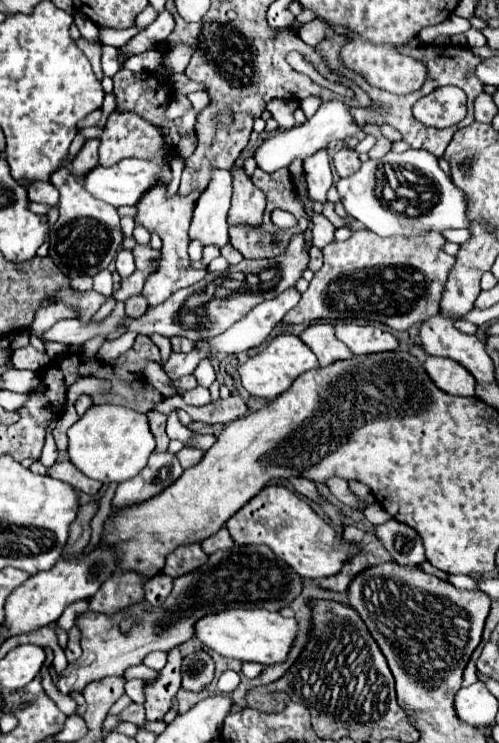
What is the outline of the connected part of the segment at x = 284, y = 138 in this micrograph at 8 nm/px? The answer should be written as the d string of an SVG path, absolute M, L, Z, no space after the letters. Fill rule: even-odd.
M332 98L328 100L326 104L322 104L318 108L318 112L308 120L304 122L302 126L294 126L292 130L286 130L286 132L280 132L276 136L270 136L268 140L264 140L258 148L256 148L256 162L262 170L266 172L276 172L276 168L286 168L290 164L290 160L294 158L306 158L310 156L312 152L316 152L318 148L326 148L332 140L336 142L342 142L346 138L357 138L363 140L366 134L360 130L360 126L356 124L356 120L352 118L350 114L350 106L344 104L342 100L338 98Z

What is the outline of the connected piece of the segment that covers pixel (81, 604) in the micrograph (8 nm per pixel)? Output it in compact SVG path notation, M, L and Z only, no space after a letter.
M79 600L75 603L70 604L63 612L61 617L57 620L58 626L64 631L69 631L72 628L78 616L83 614L88 609L88 600Z

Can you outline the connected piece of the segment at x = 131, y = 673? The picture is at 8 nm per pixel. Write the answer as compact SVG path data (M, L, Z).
M140 664L140 665L128 668L125 671L124 679L126 681L132 680L132 679L141 679L143 681L147 681L147 680L155 678L157 674L158 674L157 671L148 668L144 664Z

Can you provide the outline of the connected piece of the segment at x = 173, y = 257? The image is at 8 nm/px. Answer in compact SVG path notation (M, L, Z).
M154 184L150 186L144 196L140 198L140 202L136 204L136 216L134 216L134 224L136 226L144 226L148 232L154 232L162 238L162 266L158 272L150 274L146 284L144 284L144 296L148 298L148 302L160 304L164 300L168 300L178 288L186 288L190 284L196 284L198 280L204 278L202 272L194 272L190 268L190 258L188 258L188 224L190 224L190 216L196 204L196 198L200 196L198 190L192 190L188 196L180 196L178 192L174 196L168 196L168 184Z

